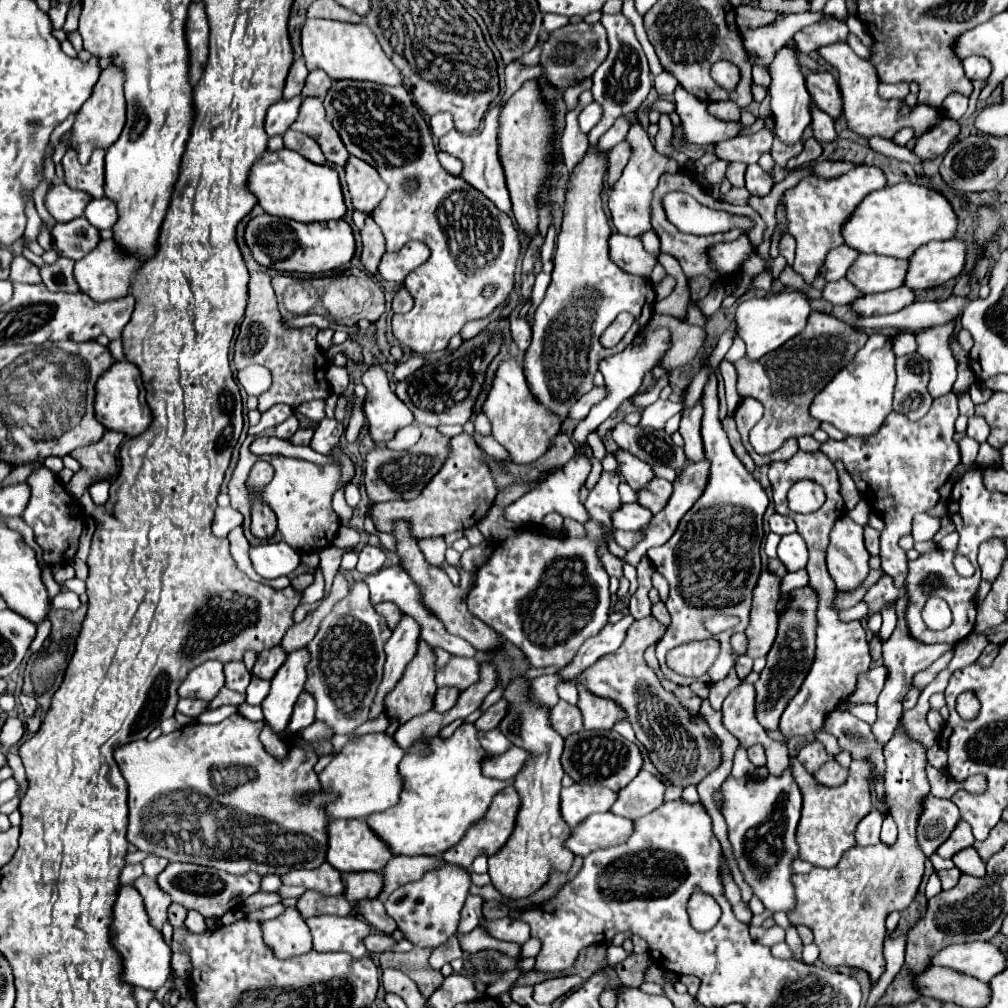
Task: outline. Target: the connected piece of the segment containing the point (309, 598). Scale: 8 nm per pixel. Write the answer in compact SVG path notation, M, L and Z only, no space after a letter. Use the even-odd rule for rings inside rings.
M319 566L315 569L314 575L315 580L303 592L303 598L301 599L300 605L314 603L317 600L321 599L324 595L325 583L323 583L324 582L323 573Z

